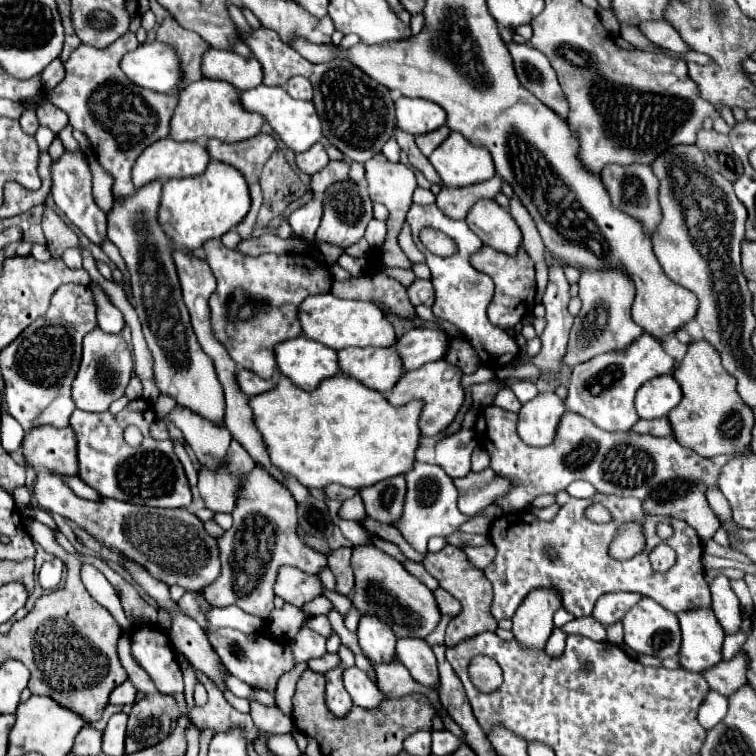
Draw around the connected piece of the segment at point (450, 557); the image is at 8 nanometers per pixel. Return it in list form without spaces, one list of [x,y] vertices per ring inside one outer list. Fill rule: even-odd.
[[[444,546],[440,552],[428,552],[426,554],[426,570],[442,584],[444,590],[448,590],[462,604],[462,612],[454,620],[450,620],[450,624],[446,628],[446,646],[458,644],[460,640],[464,640],[468,636],[476,636],[480,632],[496,630],[498,622],[490,616],[490,604],[492,604],[492,598],[494,598],[492,584],[488,582],[488,578],[484,576],[482,570],[474,568],[468,562],[466,554],[460,548]]]

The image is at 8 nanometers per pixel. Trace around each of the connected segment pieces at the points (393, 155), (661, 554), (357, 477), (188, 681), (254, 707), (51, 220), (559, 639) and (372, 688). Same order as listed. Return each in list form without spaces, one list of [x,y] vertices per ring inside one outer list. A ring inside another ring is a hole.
[[[394,136],[384,144],[382,154],[384,154],[390,162],[400,162],[400,146],[398,146],[398,142],[396,142]]]
[[[662,544],[650,552],[650,562],[654,570],[668,570],[676,562],[676,554],[672,548]]]
[[[280,374],[276,378],[274,388],[270,388],[264,394],[248,398],[248,404],[254,412],[254,424],[262,434],[272,466],[278,468],[284,476],[294,476],[306,488],[324,490],[328,484],[366,488],[384,478],[406,474],[412,468],[414,450],[420,438],[418,430],[418,418],[422,410],[420,400],[412,400],[400,408],[394,408],[386,402],[386,398],[380,392],[368,390],[366,386],[344,374],[326,378],[324,382],[318,384],[316,390],[306,392],[292,386],[292,382],[284,378],[284,374]]]
[[[186,658],[180,663],[180,668],[183,674],[183,680],[185,684],[184,694],[186,694],[186,710],[190,712],[194,708],[193,694],[195,686],[198,682],[196,673],[191,668],[189,661]]]
[[[250,702],[250,716],[252,716],[258,732],[266,732],[266,734],[258,734],[258,738],[264,746],[268,744],[268,736],[286,734],[292,728],[292,718],[282,714],[282,710],[276,706],[268,708],[258,702]]]
[[[46,208],[44,218],[42,218],[42,230],[44,230],[46,244],[52,258],[62,258],[64,250],[80,246],[78,236],[62,222],[62,218],[54,210]]]
[[[556,628],[546,644],[546,654],[550,654],[550,658],[560,656],[564,652],[564,640],[566,640],[566,634],[560,628]]]
[[[358,666],[344,670],[344,686],[352,696],[352,702],[362,708],[376,708],[386,698],[386,694],[380,692],[378,686]]]

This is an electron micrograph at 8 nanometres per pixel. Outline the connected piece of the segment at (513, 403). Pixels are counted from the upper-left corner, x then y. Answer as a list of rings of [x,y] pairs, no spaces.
[[[502,388],[498,394],[496,394],[496,398],[494,398],[494,406],[500,406],[500,408],[504,408],[504,410],[510,410],[510,412],[518,412],[520,410],[520,400],[516,398],[516,394],[512,392],[512,388]]]

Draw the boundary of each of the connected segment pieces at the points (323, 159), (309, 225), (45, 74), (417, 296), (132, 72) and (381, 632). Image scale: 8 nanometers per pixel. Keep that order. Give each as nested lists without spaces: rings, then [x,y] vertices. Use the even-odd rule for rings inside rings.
[[[316,142],[308,152],[304,152],[304,154],[296,154],[296,164],[298,164],[298,168],[300,168],[300,172],[304,172],[304,174],[308,174],[308,176],[312,176],[312,174],[316,174],[318,170],[322,170],[326,164],[328,164],[328,156],[326,156],[326,150],[324,150],[324,146],[320,144],[320,142]]]
[[[314,198],[312,202],[304,204],[296,212],[292,212],[288,218],[292,232],[302,240],[308,240],[308,242],[314,240],[314,234],[316,234],[318,224],[320,224],[320,210],[322,210],[320,198]]]
[[[56,58],[54,62],[50,62],[44,70],[42,70],[42,86],[44,90],[52,90],[60,80],[64,78],[64,68],[62,68],[62,62]]]
[[[416,278],[408,288],[408,298],[412,304],[424,304],[424,306],[432,306],[434,302],[434,288],[432,288],[432,282],[430,280],[422,280],[422,278]]]
[[[160,42],[140,44],[136,50],[124,54],[124,58],[120,62],[120,68],[136,86],[152,90],[152,92],[172,92],[180,82],[178,58],[176,58],[172,48],[168,48],[166,44],[160,44]]]
[[[362,616],[358,624],[358,644],[374,664],[388,664],[396,656],[396,636],[384,622],[372,616]]]

